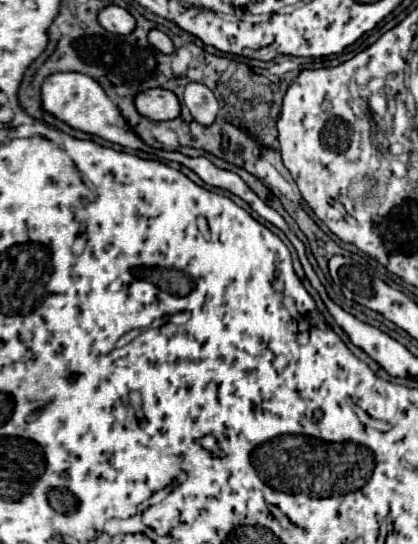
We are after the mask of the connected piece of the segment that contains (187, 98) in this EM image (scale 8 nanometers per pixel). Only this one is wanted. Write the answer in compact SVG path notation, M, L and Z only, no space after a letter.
M188 83L184 91L184 103L198 123L202 125L214 123L218 113L218 101L204 83Z

